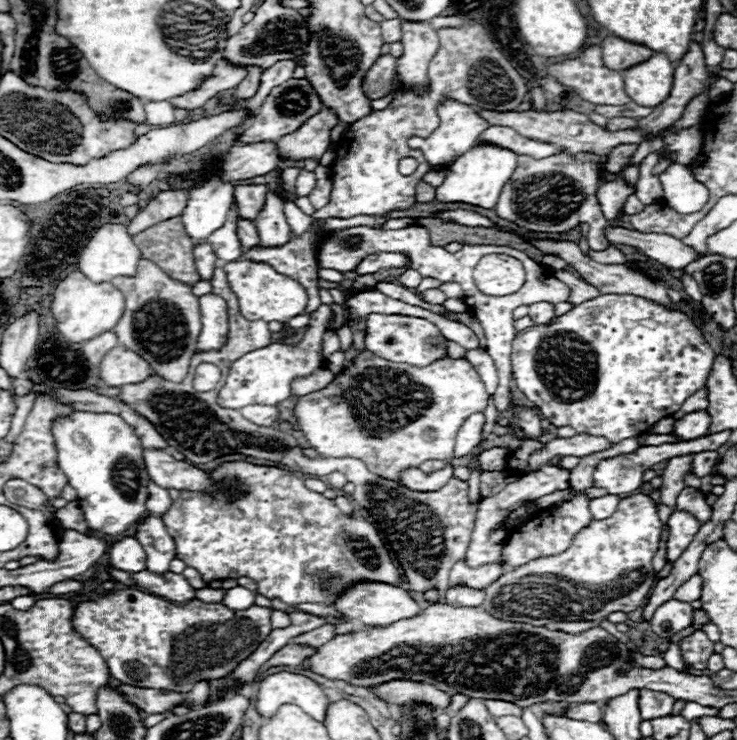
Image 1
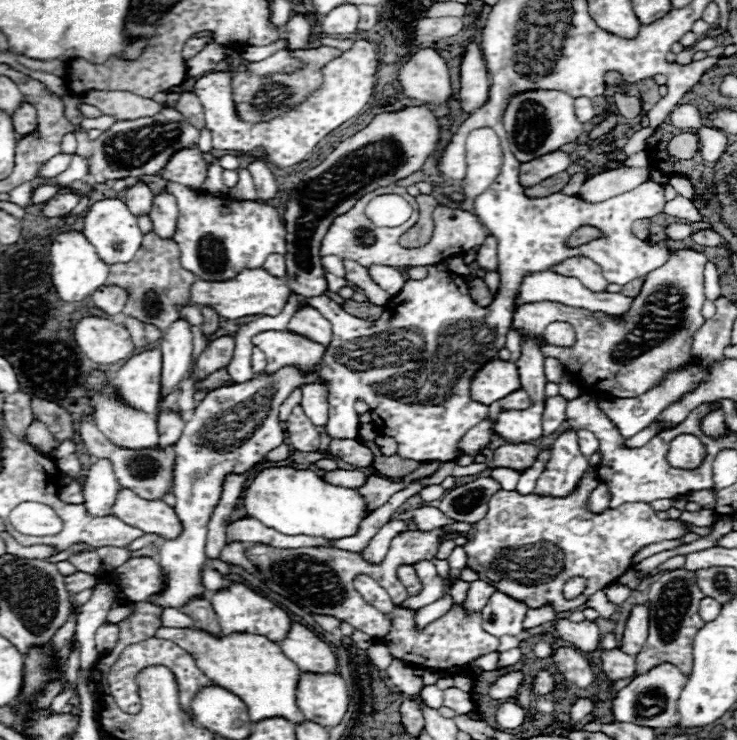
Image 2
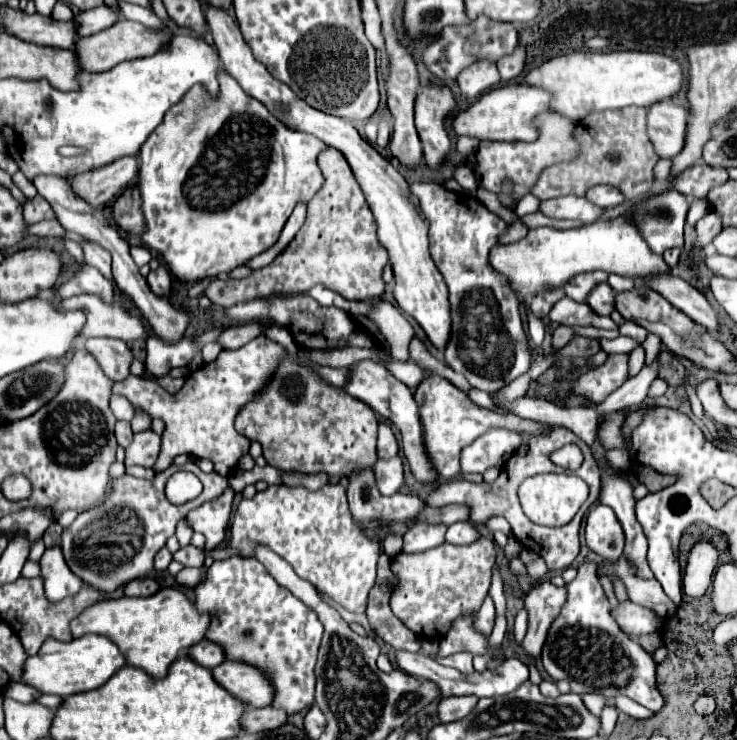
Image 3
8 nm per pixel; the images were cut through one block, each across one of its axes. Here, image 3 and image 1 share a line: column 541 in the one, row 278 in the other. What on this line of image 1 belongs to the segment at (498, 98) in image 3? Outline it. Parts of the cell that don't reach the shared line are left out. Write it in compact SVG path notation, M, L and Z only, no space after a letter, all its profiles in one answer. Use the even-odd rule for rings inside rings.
M104 224L102 228L94 232L90 242L80 252L78 270L86 274L94 284L100 284L100 282L110 282L116 276L136 276L138 260L140 260L140 250L132 242L132 236L128 234L126 226L124 224Z

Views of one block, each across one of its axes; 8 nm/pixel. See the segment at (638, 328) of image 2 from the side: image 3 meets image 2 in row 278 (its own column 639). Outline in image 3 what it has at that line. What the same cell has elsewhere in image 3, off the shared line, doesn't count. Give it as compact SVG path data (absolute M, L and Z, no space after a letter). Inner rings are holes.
M584 562L578 568L578 576L566 588L568 600L550 626L542 650L544 670L552 680L568 680L576 694L594 692L606 698L624 694L658 712L664 706L664 698L656 686L656 662L636 640L628 638L612 618L608 598L598 580L598 564Z

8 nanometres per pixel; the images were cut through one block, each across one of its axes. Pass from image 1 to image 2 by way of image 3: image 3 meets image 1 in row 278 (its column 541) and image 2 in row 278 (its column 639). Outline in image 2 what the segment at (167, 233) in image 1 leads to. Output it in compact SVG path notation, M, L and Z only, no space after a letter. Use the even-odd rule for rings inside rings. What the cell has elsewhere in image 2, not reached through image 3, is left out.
M154 230L144 234L142 246L138 254L130 262L120 262L110 266L110 274L106 278L106 284L110 286L122 286L130 294L124 314L134 316L142 322L154 324L160 330L166 330L174 320L178 320L178 308L190 304L190 286L196 280L190 270L180 266L178 260L180 252L172 238L160 238Z

